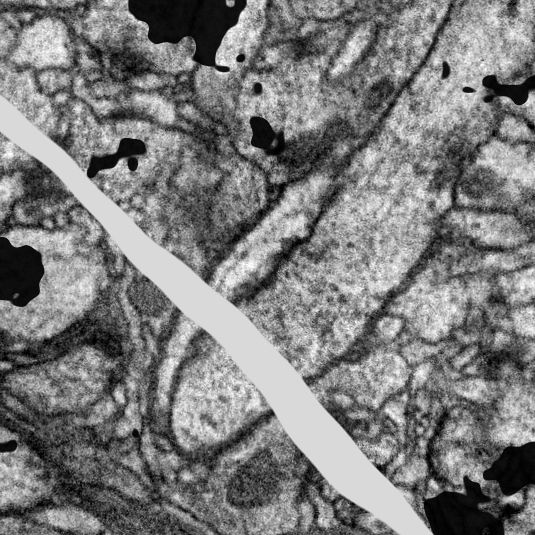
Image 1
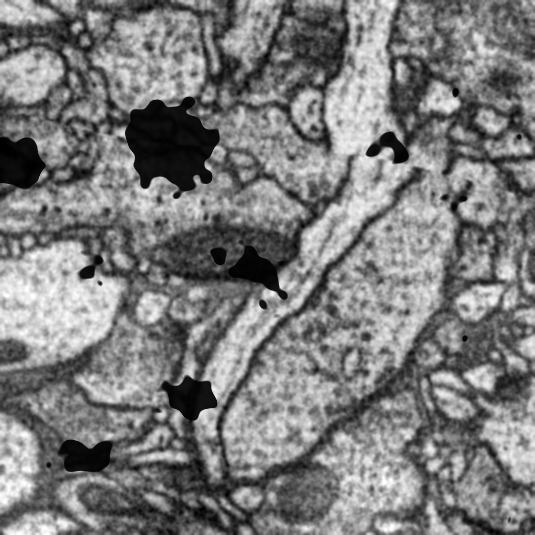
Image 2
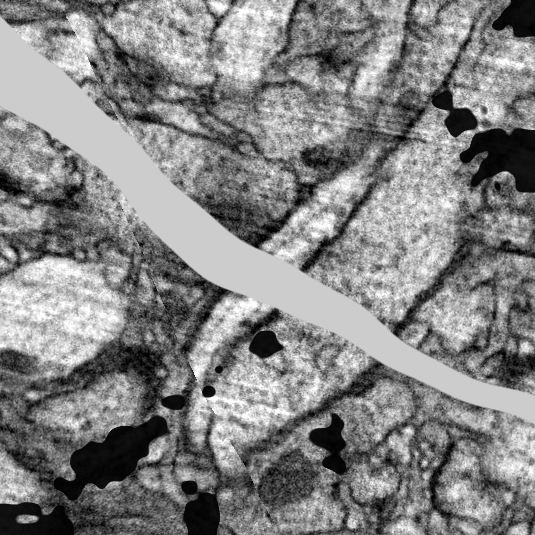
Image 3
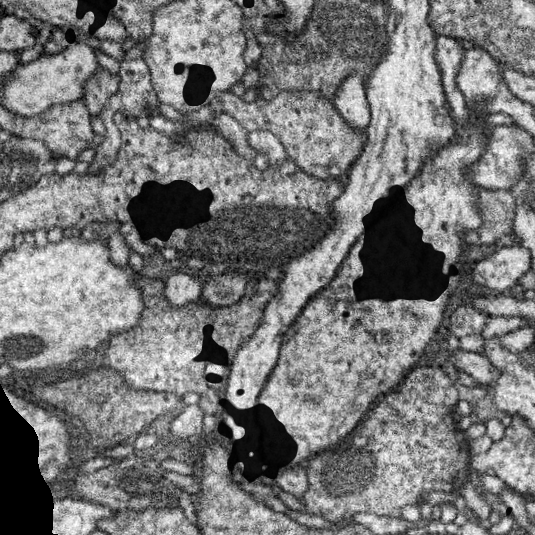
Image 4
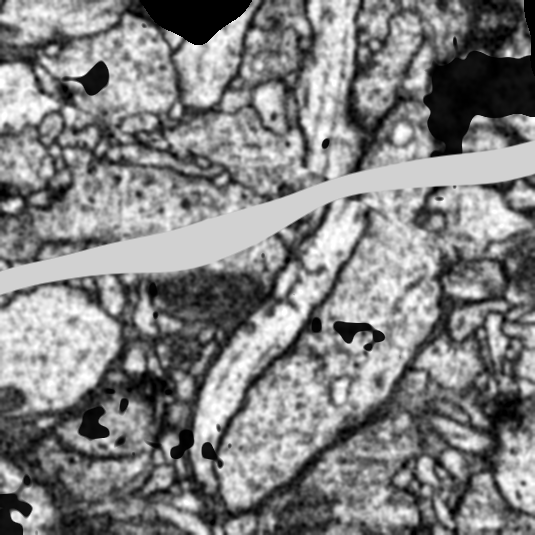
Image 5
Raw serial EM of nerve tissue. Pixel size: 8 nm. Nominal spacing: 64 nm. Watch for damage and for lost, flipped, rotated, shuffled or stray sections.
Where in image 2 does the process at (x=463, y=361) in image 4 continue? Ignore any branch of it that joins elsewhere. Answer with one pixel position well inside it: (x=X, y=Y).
(x=462, y=410)

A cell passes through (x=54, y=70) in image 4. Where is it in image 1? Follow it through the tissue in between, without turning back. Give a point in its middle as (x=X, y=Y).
(x=48, y=43)

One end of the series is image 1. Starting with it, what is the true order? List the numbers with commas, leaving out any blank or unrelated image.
1, 3, 5, 2, 4

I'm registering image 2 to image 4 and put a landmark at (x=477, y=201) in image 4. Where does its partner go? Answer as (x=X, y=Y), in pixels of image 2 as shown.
(x=452, y=234)

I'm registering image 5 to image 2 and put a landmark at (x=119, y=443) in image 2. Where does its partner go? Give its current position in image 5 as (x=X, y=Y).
(x=115, y=489)

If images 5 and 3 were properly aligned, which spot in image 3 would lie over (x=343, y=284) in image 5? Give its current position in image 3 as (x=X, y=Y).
(x=356, y=221)

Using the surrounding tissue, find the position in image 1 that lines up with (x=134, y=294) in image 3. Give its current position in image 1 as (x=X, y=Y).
(x=103, y=263)

